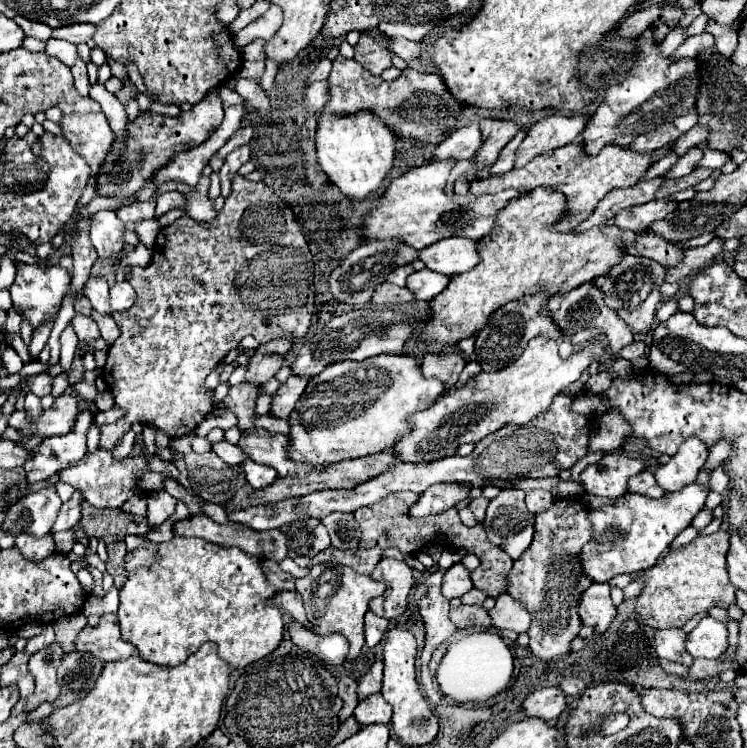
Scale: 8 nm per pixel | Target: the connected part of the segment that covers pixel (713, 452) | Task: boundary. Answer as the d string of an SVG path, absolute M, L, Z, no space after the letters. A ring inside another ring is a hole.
M718 440L718 444L714 444L714 448L710 448L706 468L714 470L718 464L722 464L730 456L730 448L728 446L730 446L730 440Z

